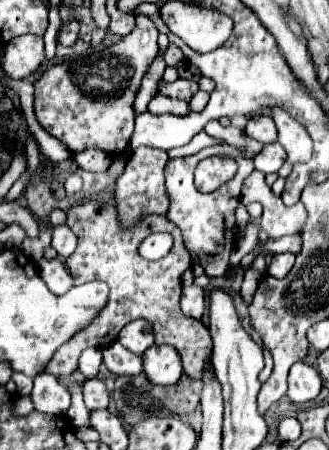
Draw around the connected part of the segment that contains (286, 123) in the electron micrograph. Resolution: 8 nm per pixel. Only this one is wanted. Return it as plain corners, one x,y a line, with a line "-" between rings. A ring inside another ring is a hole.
273,108
273,120
277,124
277,130
279,130
279,144
287,150
289,154
289,162
291,164
305,164
309,162
311,158
311,150
313,150
313,144
311,144
311,138
307,134
307,130
295,122
295,118
281,110
281,108

